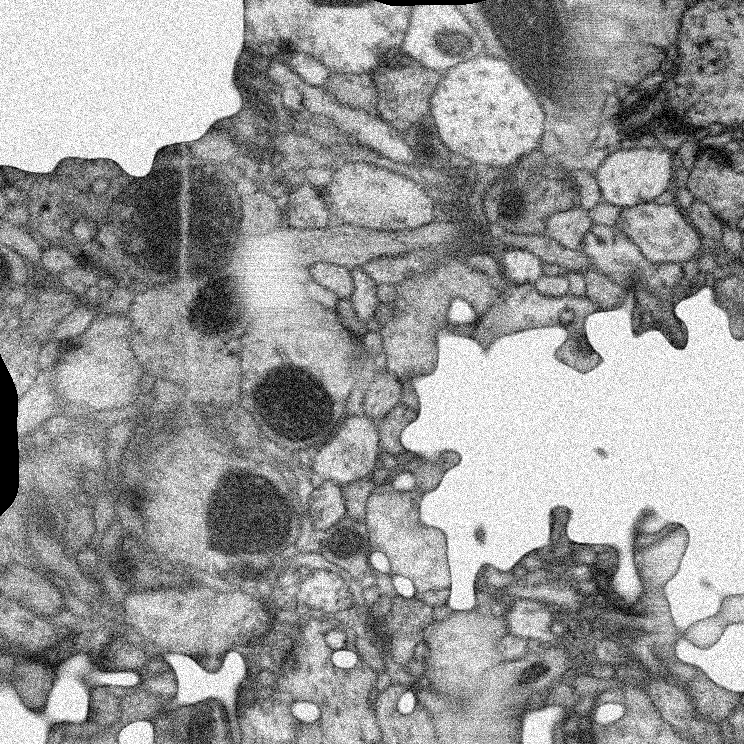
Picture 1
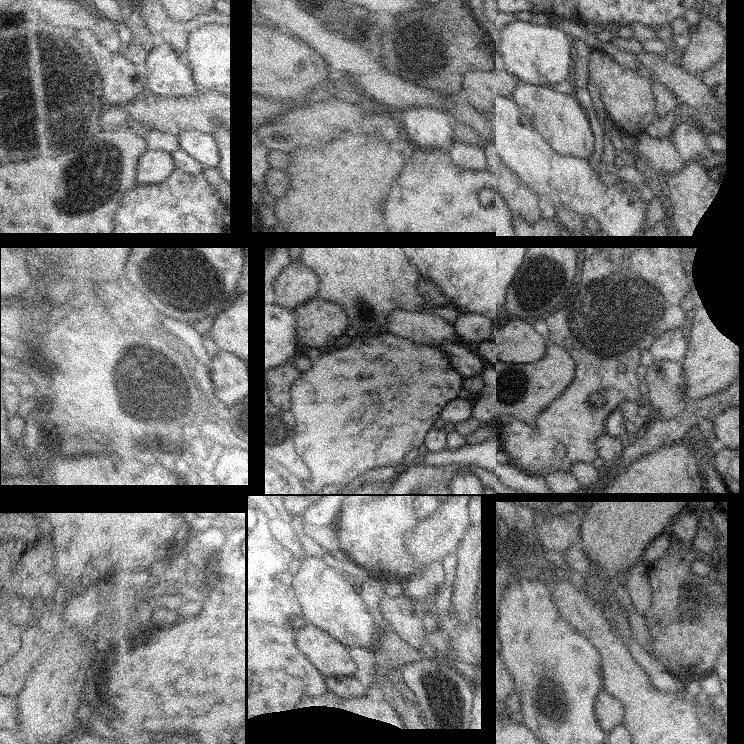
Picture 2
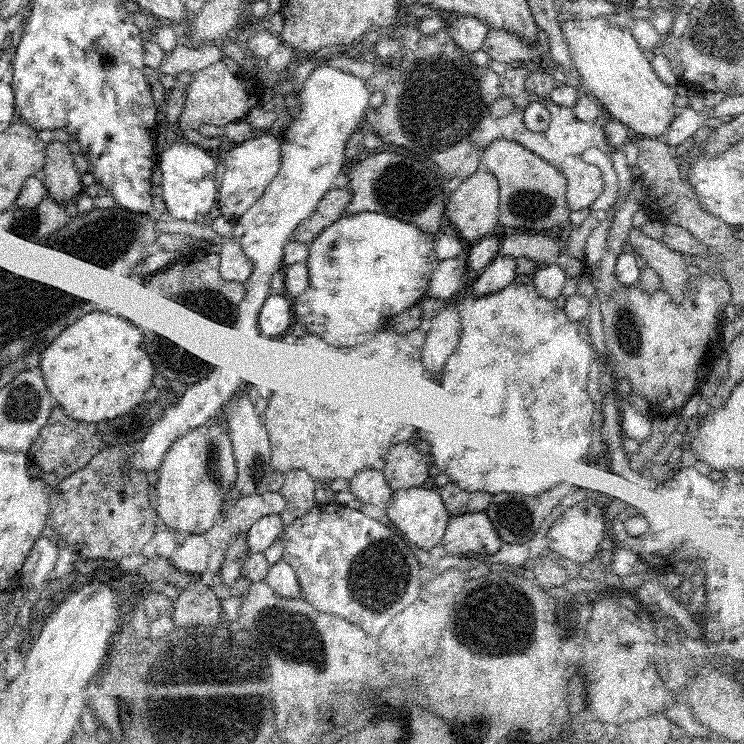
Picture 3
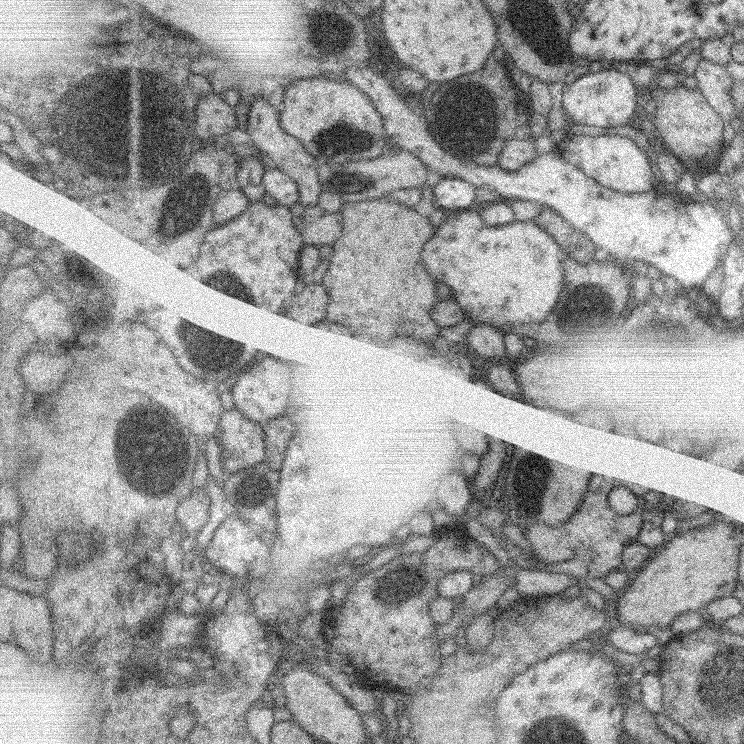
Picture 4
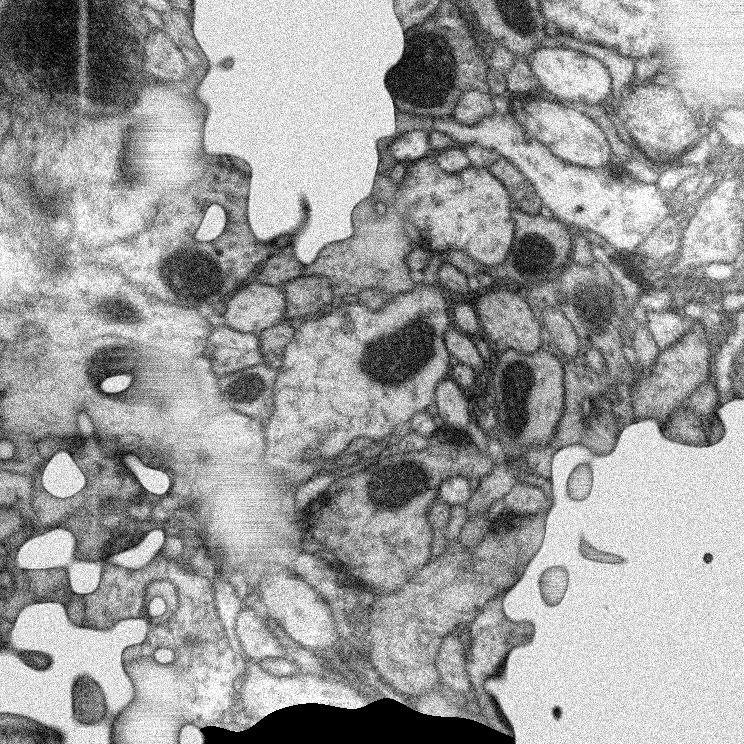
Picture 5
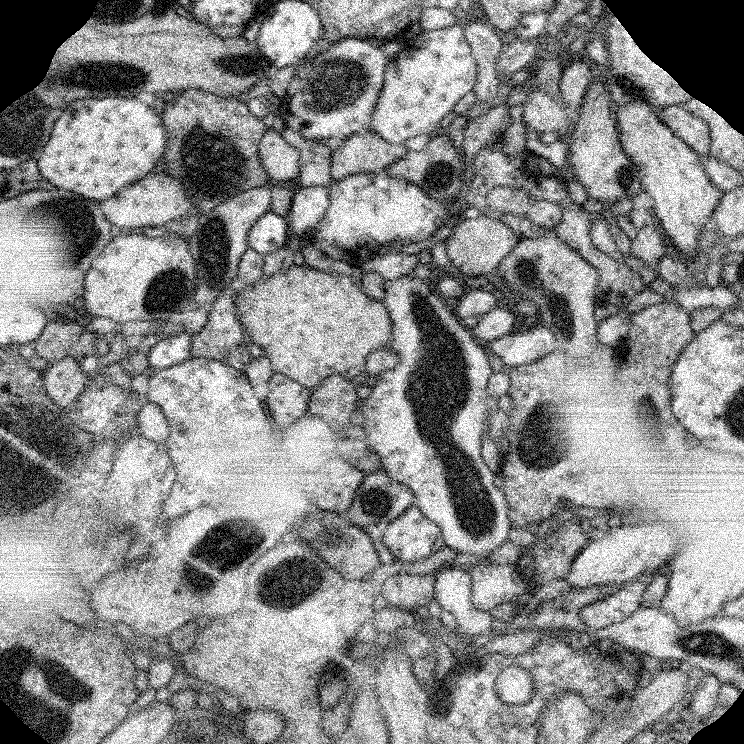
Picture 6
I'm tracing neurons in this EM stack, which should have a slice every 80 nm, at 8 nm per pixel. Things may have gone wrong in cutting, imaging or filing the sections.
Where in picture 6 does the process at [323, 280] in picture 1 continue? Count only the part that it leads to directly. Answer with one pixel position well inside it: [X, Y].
[173, 350]

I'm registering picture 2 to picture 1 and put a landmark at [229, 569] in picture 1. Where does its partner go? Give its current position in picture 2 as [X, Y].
[142, 437]

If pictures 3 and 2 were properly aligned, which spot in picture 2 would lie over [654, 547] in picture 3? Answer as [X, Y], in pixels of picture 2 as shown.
[235, 564]

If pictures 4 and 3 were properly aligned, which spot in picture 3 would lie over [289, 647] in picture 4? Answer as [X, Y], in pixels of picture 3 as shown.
[686, 459]

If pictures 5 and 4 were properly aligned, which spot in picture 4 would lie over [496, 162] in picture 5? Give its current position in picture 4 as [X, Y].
[542, 213]

